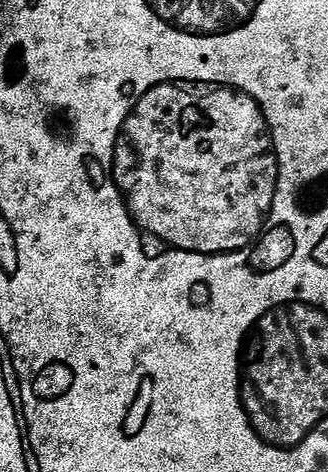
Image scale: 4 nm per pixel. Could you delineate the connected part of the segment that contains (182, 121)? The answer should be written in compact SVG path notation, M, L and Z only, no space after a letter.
M163 78L153 86L148 86L138 98L131 100L129 107L123 112L112 144L115 147L115 152L112 153L113 178L119 188L121 207L132 215L136 230L139 232L140 249L152 261L169 254L181 256L181 248L193 248L193 250L201 250L201 252L229 250L229 248L237 248L237 246L247 246L249 238L263 238L265 229L259 228L259 226L267 224L267 222L261 222L261 216L263 216L263 212L271 212L271 210L267 210L267 206L273 206L269 200L275 200L275 192L279 188L279 164L271 124L268 123L265 113L261 111L261 105L249 95L247 88L222 84L214 78Z

